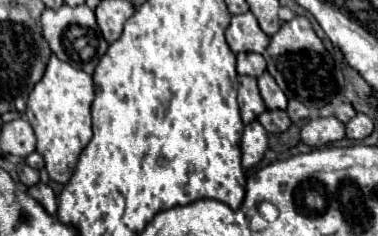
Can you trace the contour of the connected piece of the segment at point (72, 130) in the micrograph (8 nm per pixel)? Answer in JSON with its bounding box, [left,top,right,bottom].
[26,55,94,183]

